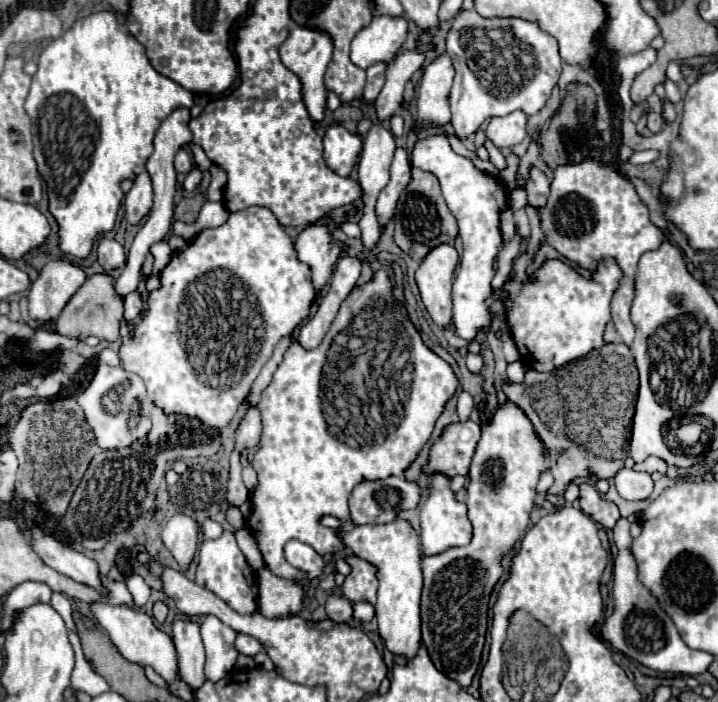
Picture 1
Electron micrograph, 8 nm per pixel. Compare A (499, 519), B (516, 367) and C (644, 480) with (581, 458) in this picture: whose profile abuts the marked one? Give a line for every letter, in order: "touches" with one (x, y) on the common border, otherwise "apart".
A: touches (534, 429)
B: touches (517, 381)
C: touches (617, 471)

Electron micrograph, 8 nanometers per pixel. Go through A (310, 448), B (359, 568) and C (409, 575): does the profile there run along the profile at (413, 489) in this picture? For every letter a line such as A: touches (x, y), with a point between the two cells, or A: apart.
A: touches (360, 483)
B: apart
C: touches (374, 524)

